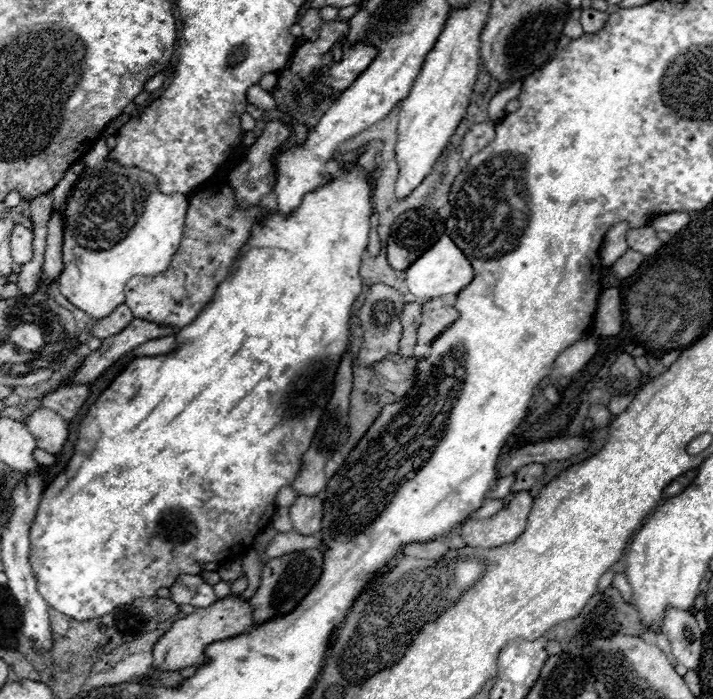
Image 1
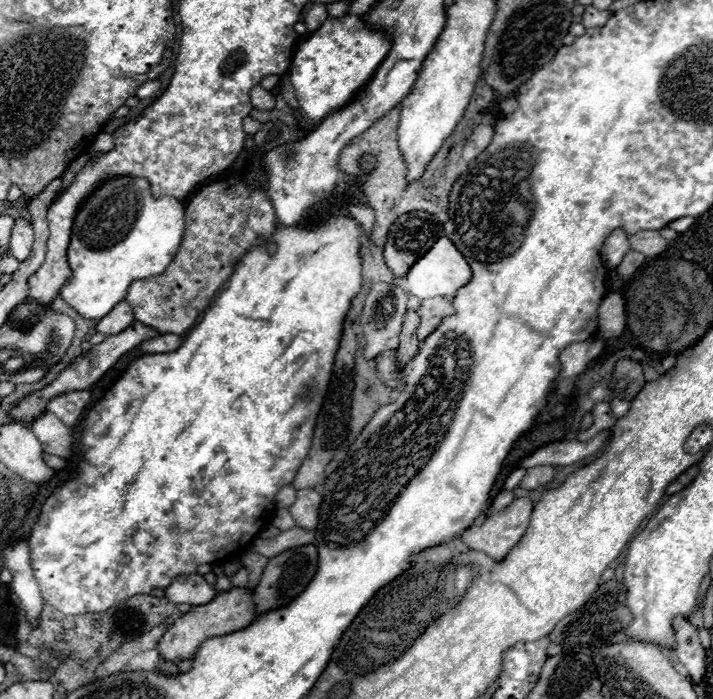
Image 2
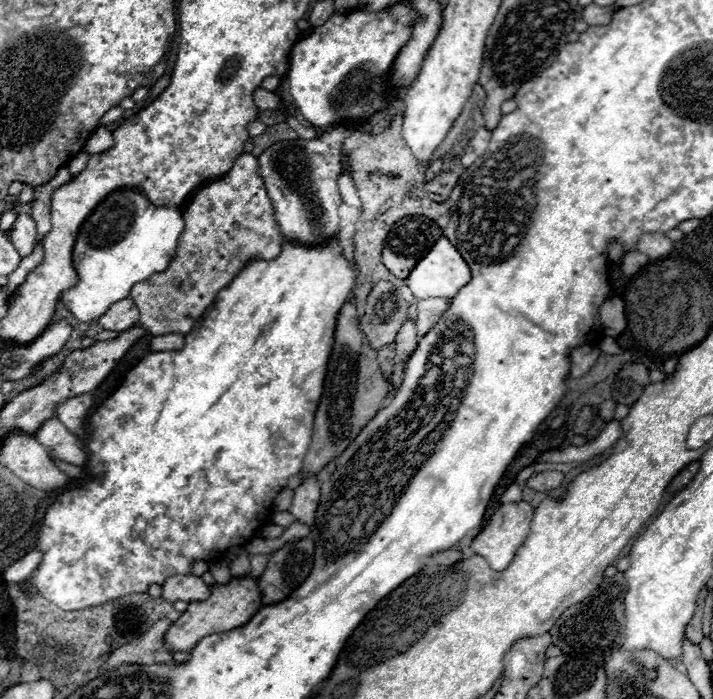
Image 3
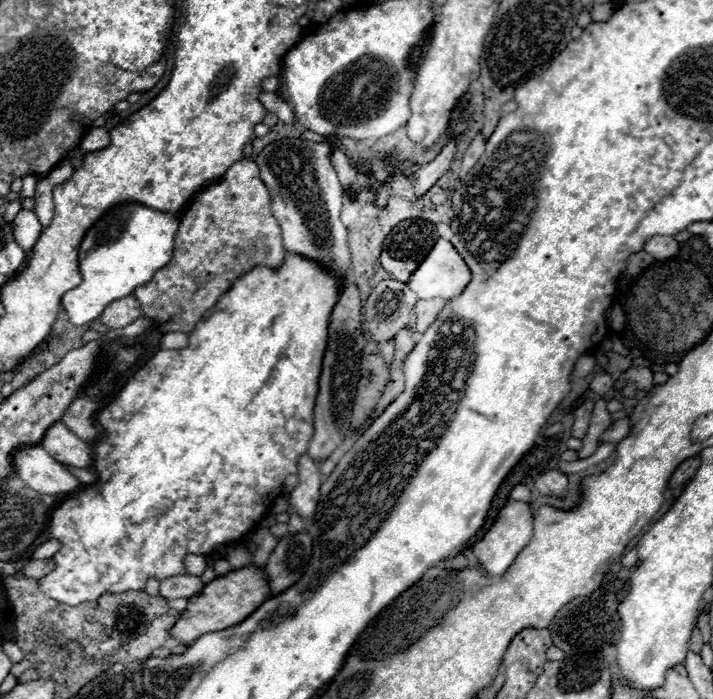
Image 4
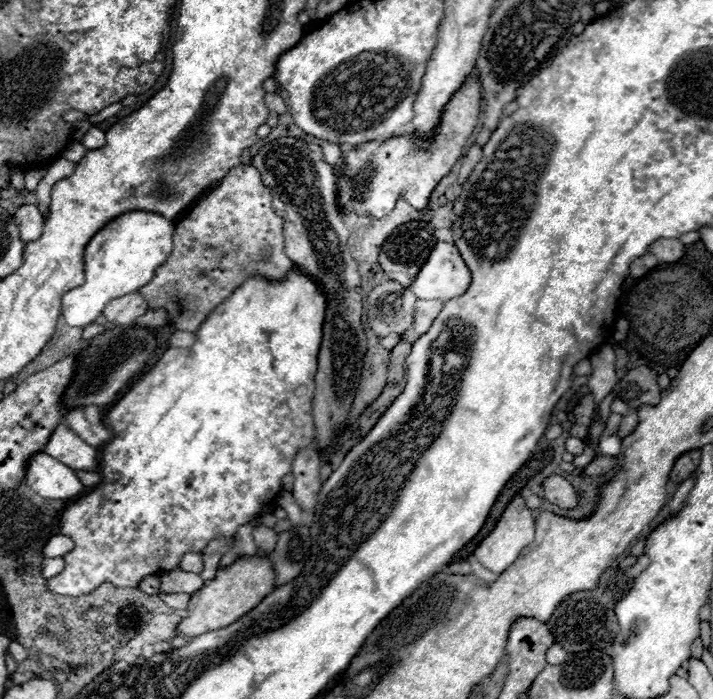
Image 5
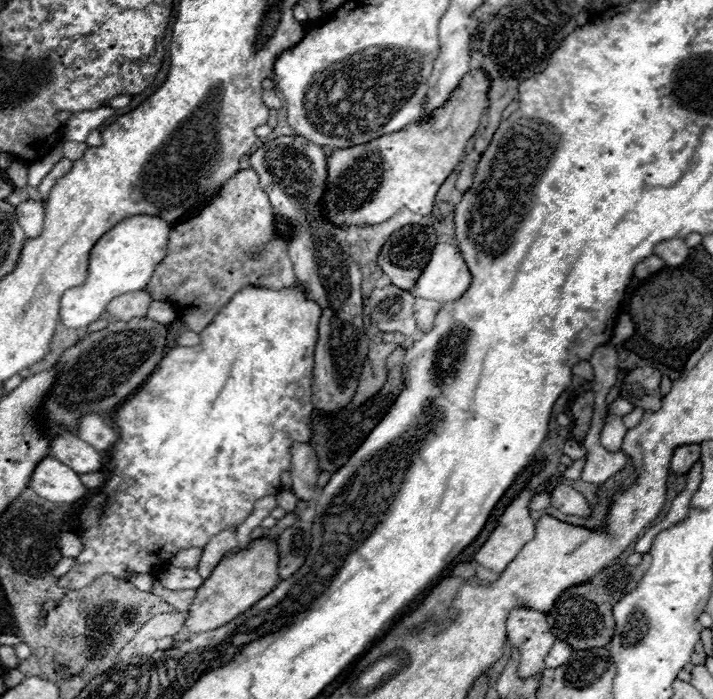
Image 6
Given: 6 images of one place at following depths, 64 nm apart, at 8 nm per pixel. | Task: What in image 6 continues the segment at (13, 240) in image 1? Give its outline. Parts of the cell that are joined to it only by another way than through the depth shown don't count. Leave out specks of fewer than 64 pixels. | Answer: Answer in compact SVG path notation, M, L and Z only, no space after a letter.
M24 200L22 204L16 206L16 218L28 238L40 236L44 228L44 202Z

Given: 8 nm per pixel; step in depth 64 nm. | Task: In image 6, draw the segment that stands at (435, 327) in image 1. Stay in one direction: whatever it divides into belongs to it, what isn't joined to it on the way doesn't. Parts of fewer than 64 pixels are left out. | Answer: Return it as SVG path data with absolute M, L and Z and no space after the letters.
M416 298L416 302L414 302L414 316L416 316L418 328L422 328L424 332L428 332L432 328L432 324L434 324L436 314L440 312L440 308L442 308L440 302Z

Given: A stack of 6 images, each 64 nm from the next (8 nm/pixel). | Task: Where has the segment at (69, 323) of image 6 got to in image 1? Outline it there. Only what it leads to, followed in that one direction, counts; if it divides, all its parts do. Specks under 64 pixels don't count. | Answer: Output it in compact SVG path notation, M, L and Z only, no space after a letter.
M98 140L84 156L82 178L66 206L64 272L58 280L66 300L98 320L124 304L124 286L130 278L156 276L170 266L182 240L188 210L186 196L158 192L154 176L106 162L108 152L106 142Z

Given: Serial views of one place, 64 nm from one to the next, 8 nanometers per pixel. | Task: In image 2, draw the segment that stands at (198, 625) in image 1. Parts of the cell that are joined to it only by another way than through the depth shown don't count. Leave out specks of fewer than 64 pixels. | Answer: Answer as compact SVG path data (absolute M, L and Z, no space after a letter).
M230 588L226 592L216 592L214 600L210 600L204 606L192 606L186 614L182 614L160 638L158 652L166 660L178 660L178 658L192 658L198 646L214 636L224 636L234 630L246 628L254 620L256 608L254 608L254 594L248 588Z

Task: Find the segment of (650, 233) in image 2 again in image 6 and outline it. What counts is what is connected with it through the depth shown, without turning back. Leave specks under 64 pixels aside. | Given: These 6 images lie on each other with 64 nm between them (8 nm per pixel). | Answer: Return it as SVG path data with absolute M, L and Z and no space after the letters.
M672 238L672 240L660 242L660 244L654 248L654 254L660 256L668 266L678 266L678 264L686 262L686 258L688 258L688 254L690 254L690 248L686 246L684 240Z

